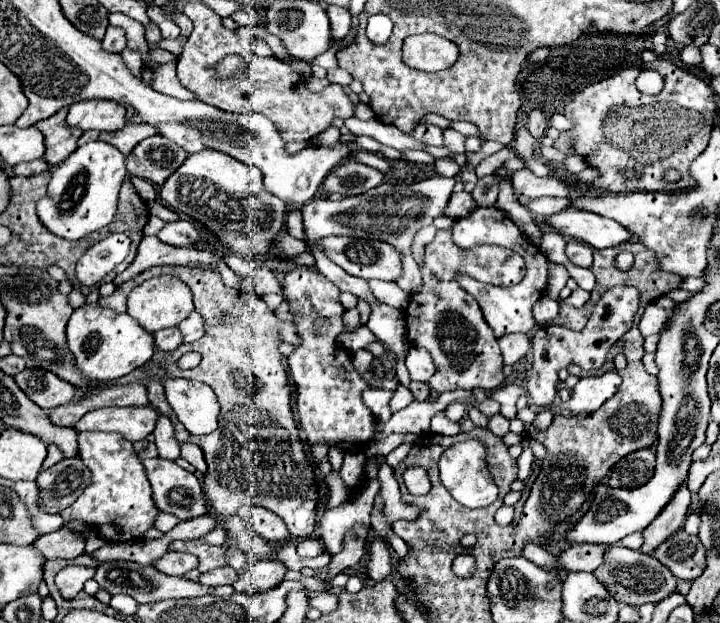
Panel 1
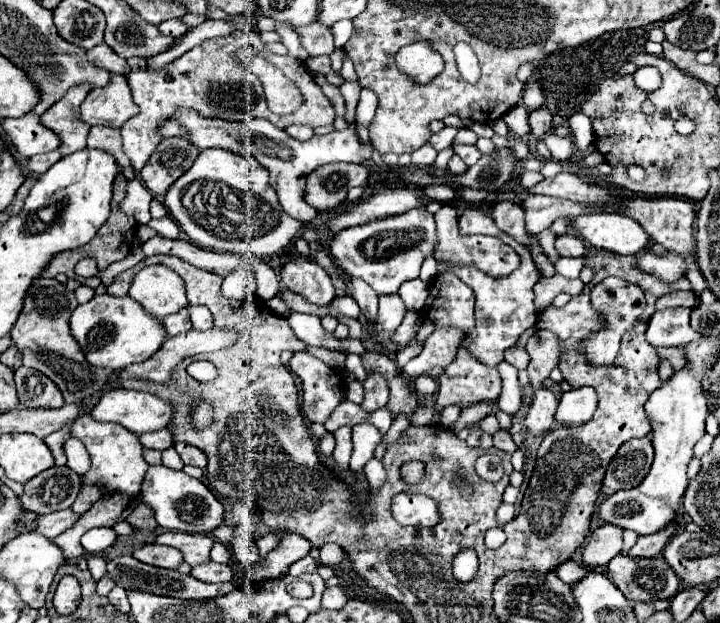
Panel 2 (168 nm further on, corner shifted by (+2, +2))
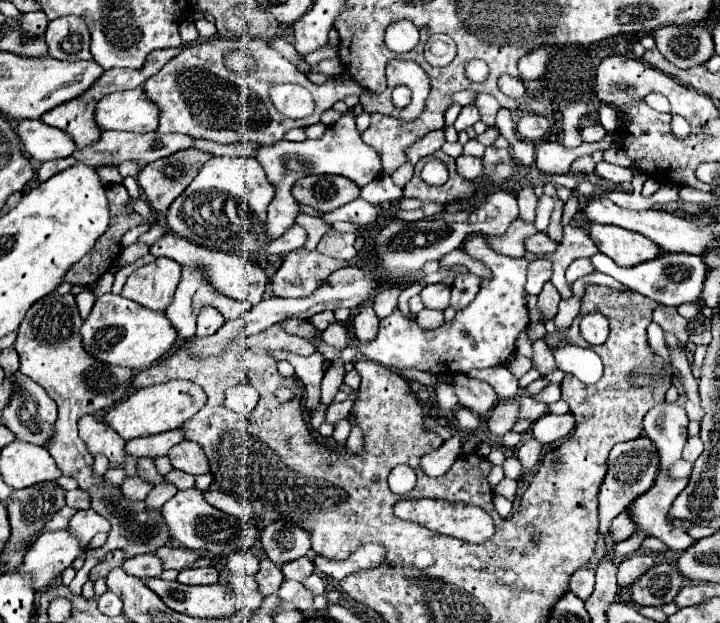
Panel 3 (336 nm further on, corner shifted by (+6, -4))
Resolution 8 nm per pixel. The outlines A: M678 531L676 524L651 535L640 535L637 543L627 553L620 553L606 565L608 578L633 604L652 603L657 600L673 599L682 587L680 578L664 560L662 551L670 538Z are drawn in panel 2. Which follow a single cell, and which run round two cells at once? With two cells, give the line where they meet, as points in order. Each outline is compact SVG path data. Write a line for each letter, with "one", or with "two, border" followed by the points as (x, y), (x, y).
A: two, border (625, 554), (632, 557), (654, 557), (661, 555)

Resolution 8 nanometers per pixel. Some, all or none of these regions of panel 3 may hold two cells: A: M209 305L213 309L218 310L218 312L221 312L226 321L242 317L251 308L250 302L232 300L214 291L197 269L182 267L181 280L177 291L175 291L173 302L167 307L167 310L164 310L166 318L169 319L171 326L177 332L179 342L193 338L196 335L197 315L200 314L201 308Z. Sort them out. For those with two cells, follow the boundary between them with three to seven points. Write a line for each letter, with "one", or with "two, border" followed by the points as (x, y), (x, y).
A: one

